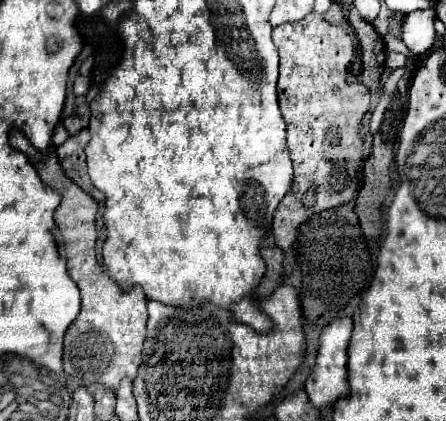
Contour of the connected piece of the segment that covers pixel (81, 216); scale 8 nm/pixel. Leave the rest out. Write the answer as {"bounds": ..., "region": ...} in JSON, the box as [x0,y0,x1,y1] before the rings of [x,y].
{"bounds":[10,132,146,388],"region":[[[10,132],[10,146],[26,154],[36,166],[42,182],[62,196],[60,206],[54,212],[56,226],[64,238],[68,274],[76,282],[82,294],[82,310],[78,318],[68,326],[64,336],[64,372],[80,378],[84,384],[100,382],[108,388],[116,388],[124,376],[134,378],[140,366],[140,352],[146,338],[146,296],[140,286],[122,290],[98,264],[96,260],[96,212],[98,202],[90,198],[80,186],[76,186],[60,168],[54,148],[48,152],[36,150],[24,134]]]}

